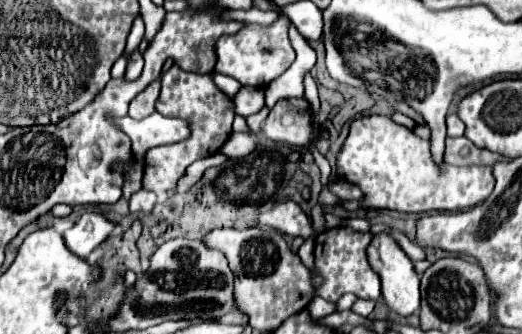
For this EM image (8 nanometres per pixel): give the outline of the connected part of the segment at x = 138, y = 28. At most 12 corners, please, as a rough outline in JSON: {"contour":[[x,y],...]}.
{"contour":[[136,17],[128,35],[124,57],[140,45],[144,37],[144,21]]}

